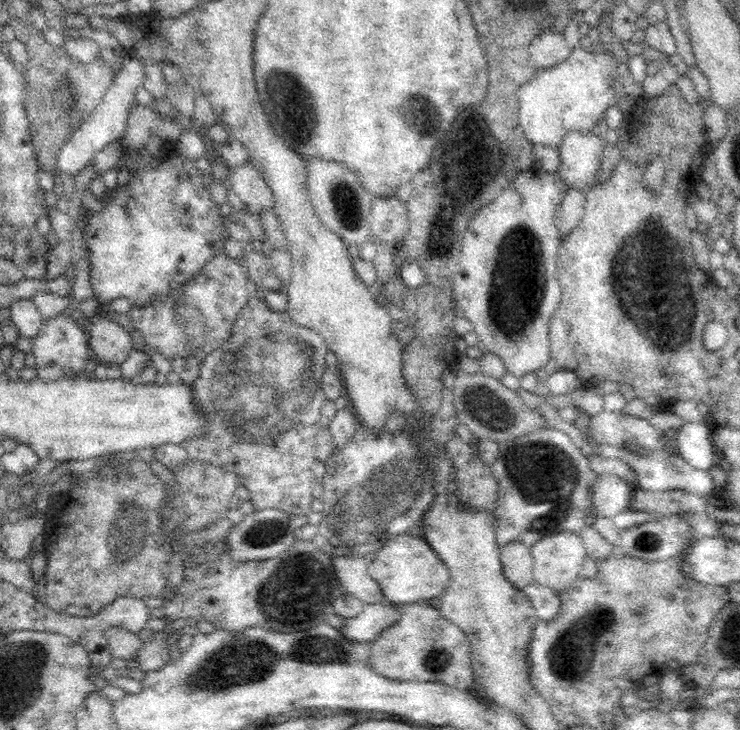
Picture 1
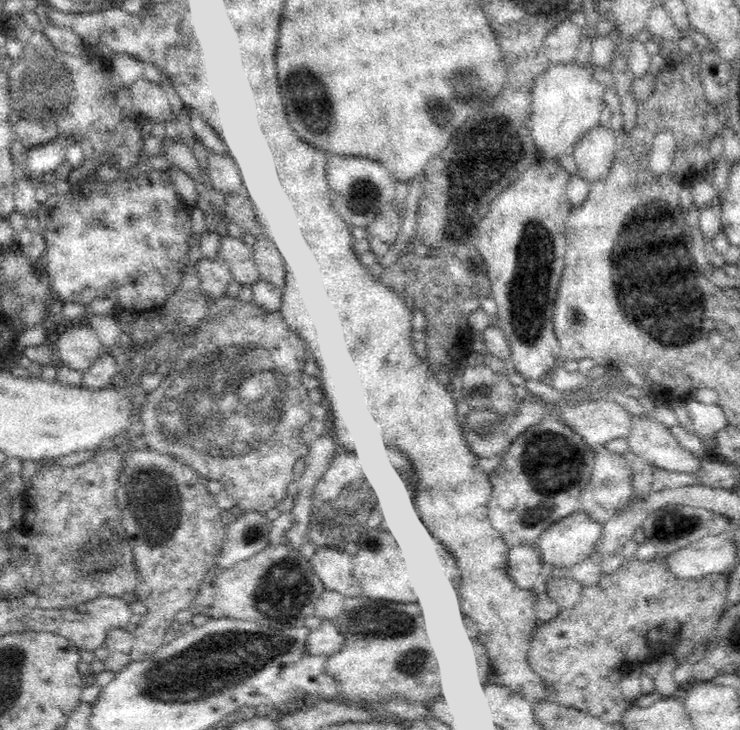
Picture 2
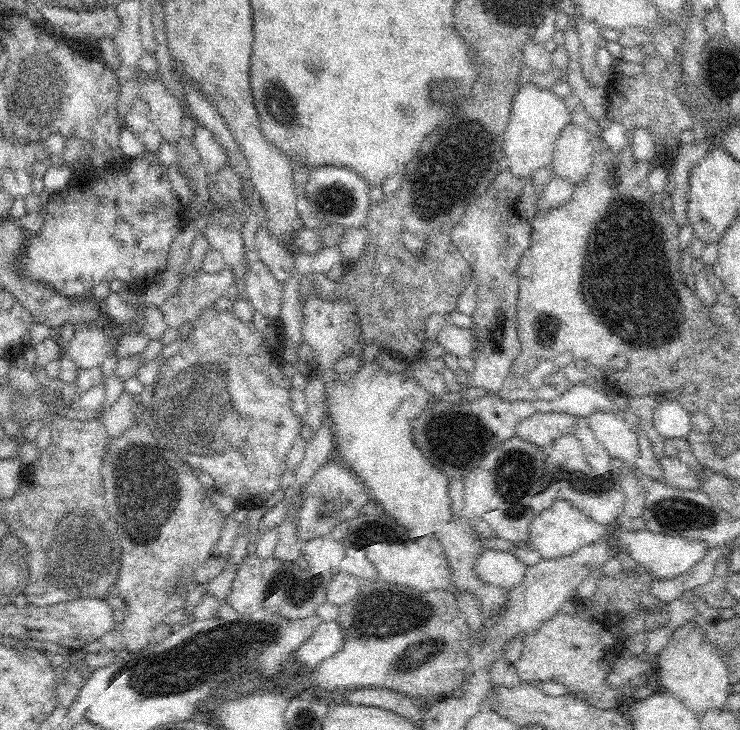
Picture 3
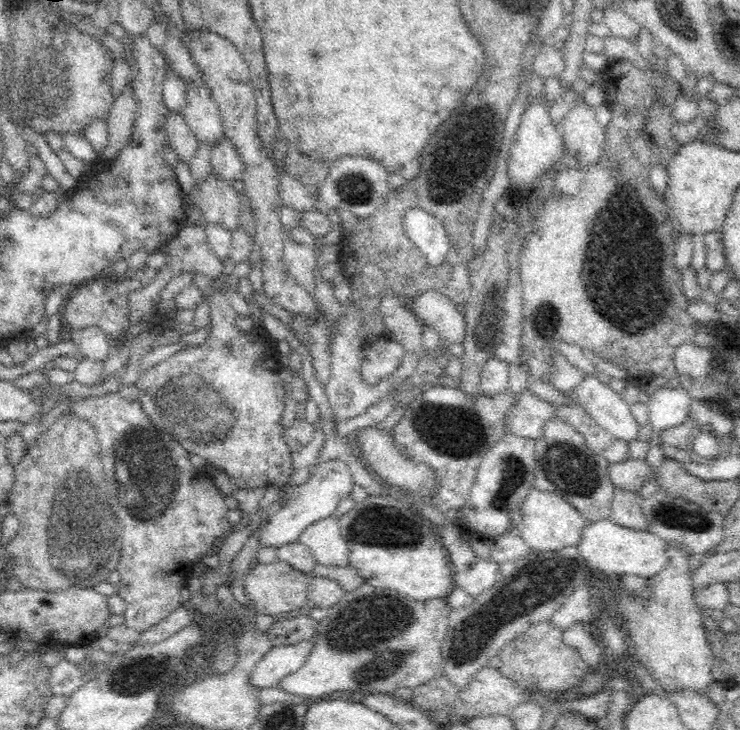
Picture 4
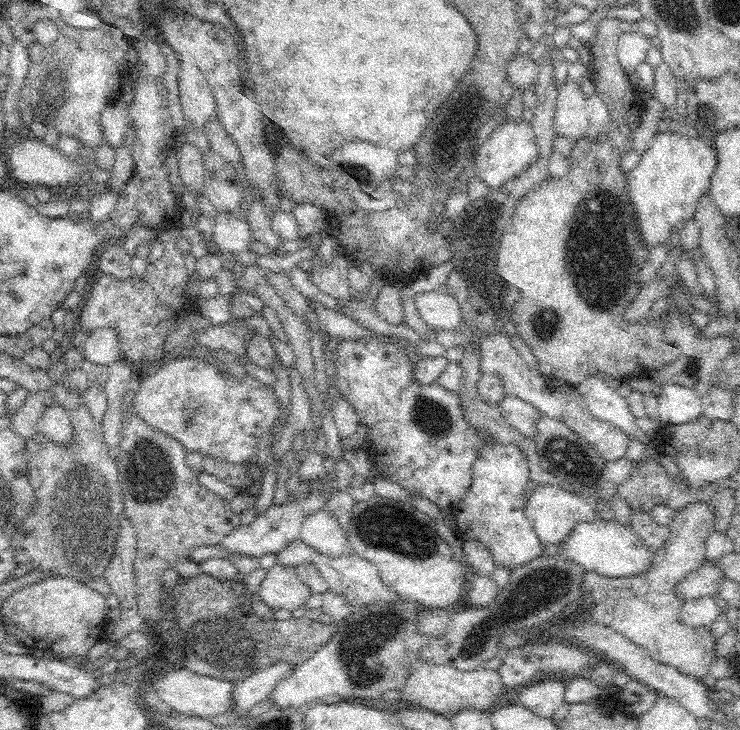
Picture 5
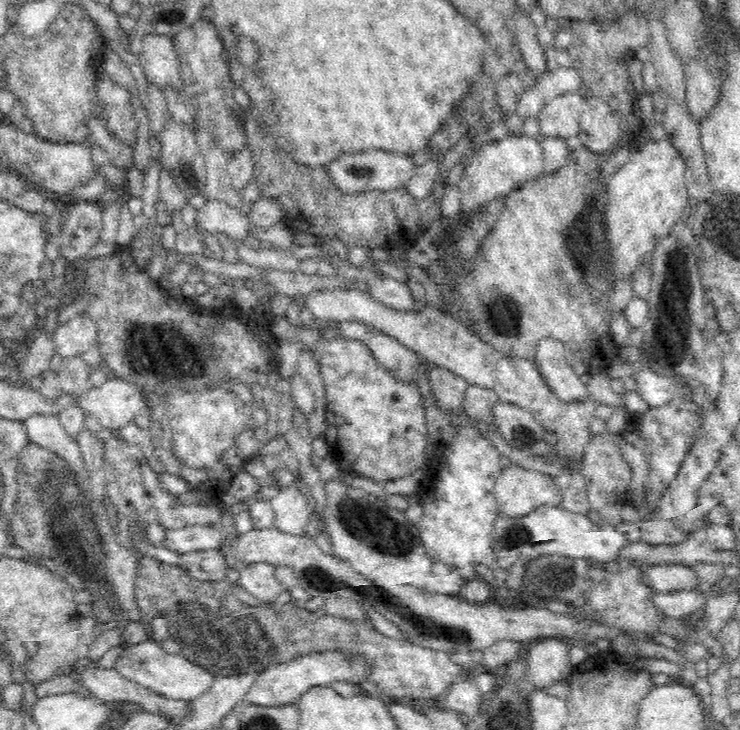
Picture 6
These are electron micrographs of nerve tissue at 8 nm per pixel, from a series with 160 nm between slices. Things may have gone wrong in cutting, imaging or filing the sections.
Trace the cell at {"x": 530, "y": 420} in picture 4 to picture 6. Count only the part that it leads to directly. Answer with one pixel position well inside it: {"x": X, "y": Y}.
{"x": 480, "y": 403}

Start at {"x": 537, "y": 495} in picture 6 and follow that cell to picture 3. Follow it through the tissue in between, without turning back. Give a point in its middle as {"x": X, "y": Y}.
{"x": 560, "y": 532}

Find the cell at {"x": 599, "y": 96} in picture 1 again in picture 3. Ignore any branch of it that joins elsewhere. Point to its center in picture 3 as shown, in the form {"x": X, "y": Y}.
{"x": 538, "y": 116}

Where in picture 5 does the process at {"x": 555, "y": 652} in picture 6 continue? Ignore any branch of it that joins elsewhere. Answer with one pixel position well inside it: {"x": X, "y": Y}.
{"x": 544, "y": 698}

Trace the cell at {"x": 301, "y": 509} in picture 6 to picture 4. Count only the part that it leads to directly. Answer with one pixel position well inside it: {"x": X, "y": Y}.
{"x": 328, "y": 547}

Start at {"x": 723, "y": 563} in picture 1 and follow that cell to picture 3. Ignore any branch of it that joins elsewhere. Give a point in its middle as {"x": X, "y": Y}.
{"x": 668, "y": 557}

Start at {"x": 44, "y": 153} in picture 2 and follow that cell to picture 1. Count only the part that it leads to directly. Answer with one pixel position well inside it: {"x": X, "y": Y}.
{"x": 107, "y": 124}

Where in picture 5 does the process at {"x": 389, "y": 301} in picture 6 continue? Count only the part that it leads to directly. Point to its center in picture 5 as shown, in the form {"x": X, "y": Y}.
{"x": 437, "y": 309}

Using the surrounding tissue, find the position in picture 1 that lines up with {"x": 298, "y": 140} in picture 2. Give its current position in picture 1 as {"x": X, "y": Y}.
{"x": 281, "y": 146}

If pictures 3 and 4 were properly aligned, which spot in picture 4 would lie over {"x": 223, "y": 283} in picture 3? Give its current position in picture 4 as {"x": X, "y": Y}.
{"x": 233, "y": 278}

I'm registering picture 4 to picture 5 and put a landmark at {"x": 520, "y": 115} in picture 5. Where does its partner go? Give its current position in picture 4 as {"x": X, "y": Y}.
{"x": 531, "y": 121}

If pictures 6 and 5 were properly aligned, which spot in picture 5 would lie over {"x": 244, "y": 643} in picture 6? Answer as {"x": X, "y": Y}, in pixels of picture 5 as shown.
{"x": 244, "y": 651}

